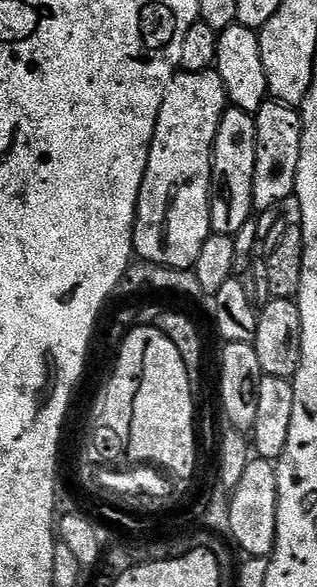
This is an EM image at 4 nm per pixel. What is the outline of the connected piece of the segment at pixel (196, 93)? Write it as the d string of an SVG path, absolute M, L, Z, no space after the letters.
M215 69L181 70L166 89L166 97L162 101L158 125L150 145L148 168L140 190L136 227L132 230L132 246L141 260L158 267L173 267L179 271L195 268L198 253L202 253L202 245L212 234L212 146L216 140L218 125L228 106L224 82Z

